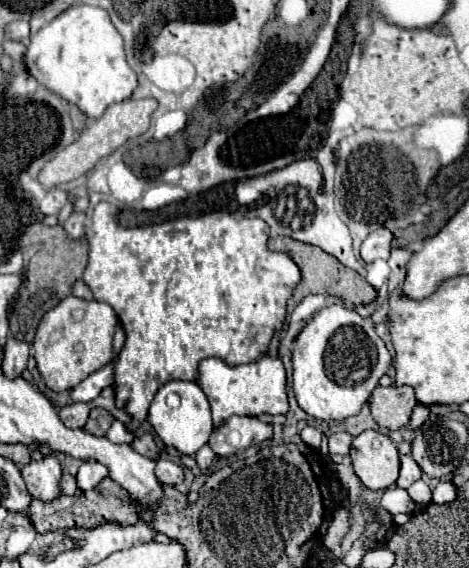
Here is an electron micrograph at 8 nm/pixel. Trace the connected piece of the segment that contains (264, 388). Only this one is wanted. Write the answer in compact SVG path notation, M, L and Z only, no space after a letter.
M268 352L262 354L256 362L230 366L226 360L220 358L206 358L198 366L198 380L196 384L206 392L212 412L214 412L214 426L218 428L230 416L258 416L262 412L268 414L286 414L288 412L288 398L286 398L286 372L280 358L270 356Z

